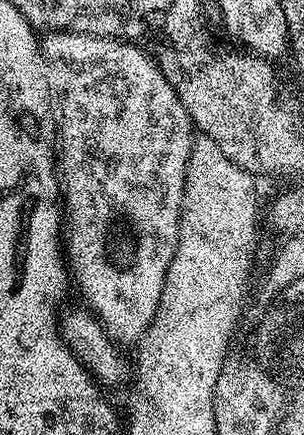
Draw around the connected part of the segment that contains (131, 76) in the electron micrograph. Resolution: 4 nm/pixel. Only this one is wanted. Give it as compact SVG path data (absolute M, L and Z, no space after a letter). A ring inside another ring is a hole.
M65 31L46 33L39 45L48 81L53 81L57 93L57 114L61 117L57 142L55 138L55 173L63 203L63 253L72 285L75 290L77 286L86 303L81 302L106 334L92 342L87 336L77 337L73 350L84 354L91 344L97 349L112 343L121 348L132 347L153 323L159 296L163 296L163 280L167 280L167 268L171 268L179 244L183 188L187 160L195 145L195 127L187 108L183 108L171 84L167 84L167 76L138 45ZM116 218L126 218L133 229L133 263L126 270L120 270L109 259L109 229Z

